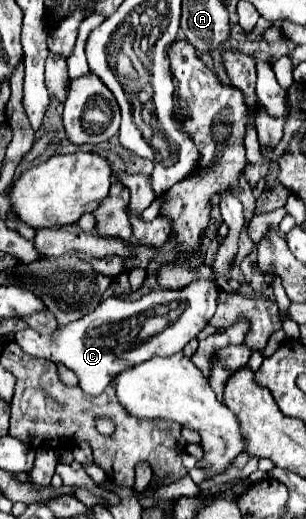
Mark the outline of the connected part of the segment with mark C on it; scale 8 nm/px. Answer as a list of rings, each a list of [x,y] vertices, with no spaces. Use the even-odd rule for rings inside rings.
[[[222,192],[222,204],[220,212],[228,226],[228,236],[218,248],[218,256],[212,264],[212,274],[206,280],[192,282],[184,290],[152,290],[146,296],[142,296],[136,302],[126,302],[118,298],[106,298],[102,304],[86,314],[84,318],[70,322],[62,330],[56,330],[50,336],[42,336],[34,332],[32,328],[16,332],[16,342],[28,352],[30,356],[40,356],[50,362],[62,362],[68,368],[72,368],[78,374],[80,388],[86,394],[102,394],[104,388],[112,380],[112,372],[116,368],[128,368],[128,364],[140,364],[148,360],[148,356],[170,356],[180,352],[194,336],[202,332],[202,328],[210,322],[210,318],[216,312],[216,298],[222,290],[218,278],[230,278],[230,272],[234,268],[236,252],[238,252],[238,236],[244,228],[244,212],[240,200],[236,196]],[[146,312],[154,312],[152,316],[162,318],[162,328],[158,328],[154,334],[146,332]]]

